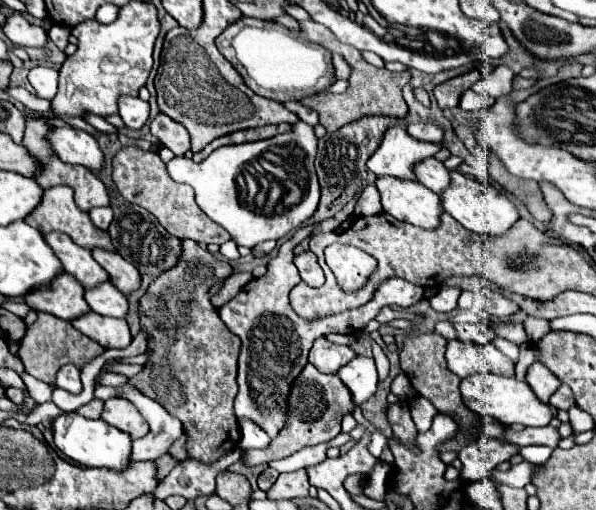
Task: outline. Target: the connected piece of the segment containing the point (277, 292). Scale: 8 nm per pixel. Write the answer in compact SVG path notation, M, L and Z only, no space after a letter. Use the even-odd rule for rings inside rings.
M284 245L278 249L278 255L270 259L268 273L260 279L252 279L236 299L220 307L220 317L236 335L242 339L242 351L238 359L238 395L234 401L234 413L236 417L246 417L254 421L258 427L262 427L272 439L286 427L288 417L288 397L292 391L292 385L296 377L302 373L304 365L308 363L308 351L312 343L328 333L346 333L354 335L358 333L368 321L372 321L382 307L386 305L398 305L398 307L412 307L418 301L424 299L424 289L416 287L404 279L388 279L388 283L380 285L376 291L376 299L372 303L366 303L364 307L344 311L340 315L332 315L326 319L318 319L308 323L306 319L300 319L292 305L290 305L290 291L294 285L298 285L302 279L298 275L298 269L292 261L292 249L290 245Z

